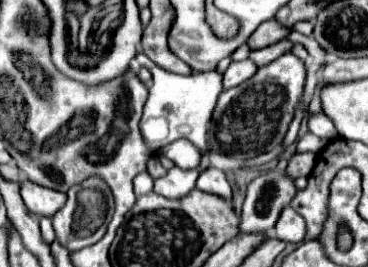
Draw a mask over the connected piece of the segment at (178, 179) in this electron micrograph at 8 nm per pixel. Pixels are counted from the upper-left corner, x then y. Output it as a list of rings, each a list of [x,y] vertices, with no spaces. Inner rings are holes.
[[[178,166],[170,168],[166,176],[154,180],[154,192],[164,198],[184,198],[194,190],[198,170],[182,170]]]

